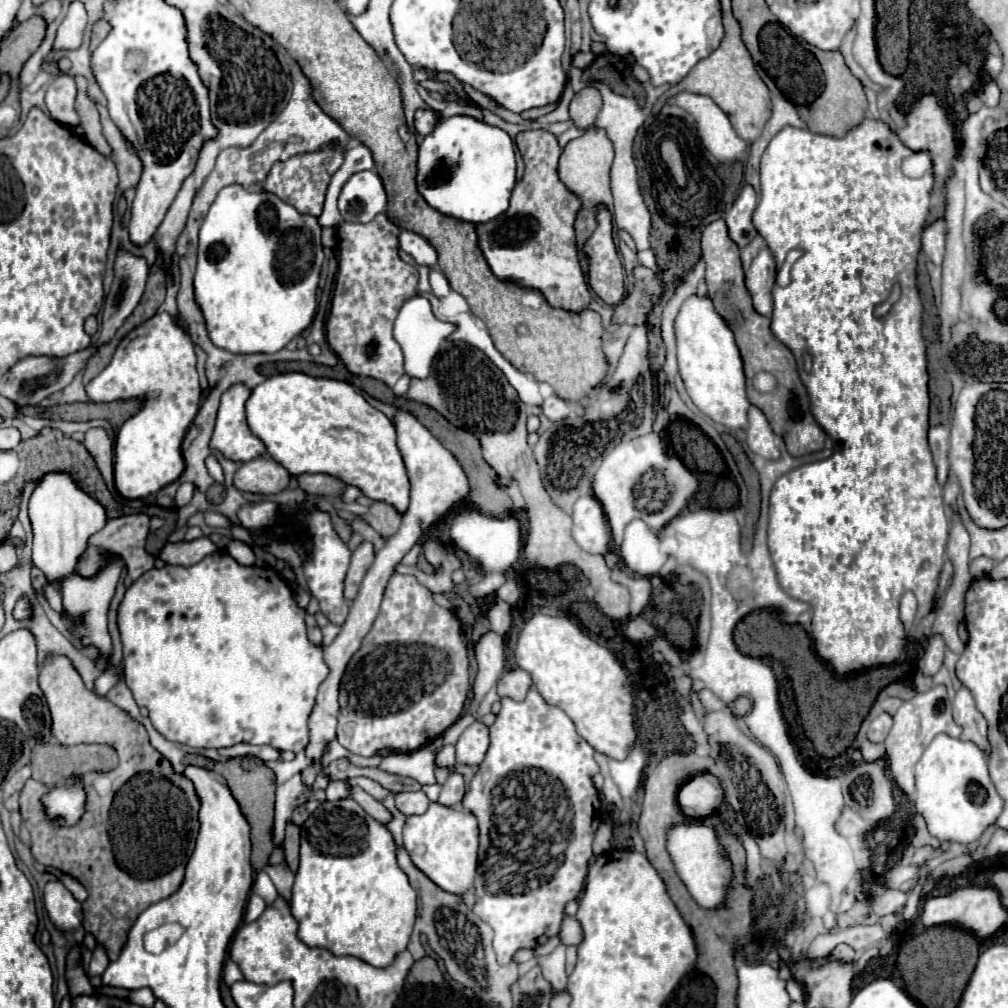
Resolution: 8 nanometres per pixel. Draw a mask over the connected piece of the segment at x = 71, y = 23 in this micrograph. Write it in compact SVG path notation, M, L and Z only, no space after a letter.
M80 2L72 4L66 20L58 28L54 48L78 48L82 44L82 32L86 28L86 22L88 22L88 16L84 6Z

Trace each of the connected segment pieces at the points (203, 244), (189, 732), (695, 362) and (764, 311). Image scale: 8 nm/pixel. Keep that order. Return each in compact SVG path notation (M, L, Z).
M240 184L224 186L212 202L200 228L198 268L194 276L196 302L206 318L210 340L234 354L274 354L306 330L316 312L316 290L324 252L320 244L322 226L316 216L300 214L266 190L248 190Z
M216 552L206 556L196 566L164 566L152 568L140 576L124 594L124 600L118 608L118 630L124 644L124 682L132 690L138 706L146 706L154 728L168 740L180 742L196 748L226 748L240 742L248 744L268 744L278 750L300 752L308 744L308 716L314 706L314 698L320 682L328 676L328 666L322 660L322 648L314 646L306 638L306 612L296 606L290 586L282 576L272 568L260 566L242 566L230 554Z
M688 296L674 320L678 368L684 380L686 392L692 402L714 422L724 424L730 430L746 426L746 412L750 402L746 398L746 378L742 370L742 358L734 342L734 334L716 312L708 296Z
M768 248L752 260L750 270L746 272L746 288L752 296L754 308L762 316L772 314L772 286L776 280L776 262Z

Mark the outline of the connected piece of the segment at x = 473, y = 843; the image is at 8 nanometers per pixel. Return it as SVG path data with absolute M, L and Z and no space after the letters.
M430 802L424 814L406 818L402 838L416 868L420 868L442 890L462 894L472 886L478 854L478 822L472 812Z

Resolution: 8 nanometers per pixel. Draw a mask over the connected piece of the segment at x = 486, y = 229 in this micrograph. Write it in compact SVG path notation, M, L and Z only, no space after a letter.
M544 130L520 132L516 136L516 146L522 154L526 172L512 192L510 208L502 216L476 226L484 258L500 280L540 290L550 306L584 310L592 298L574 244L574 220L582 200L558 178L558 158L562 150L556 136Z

